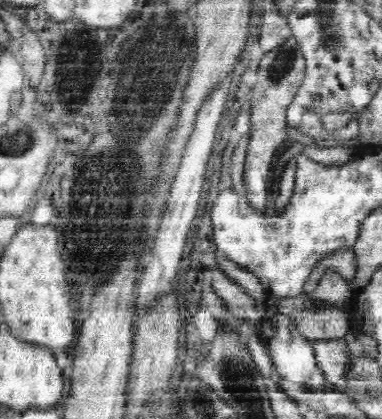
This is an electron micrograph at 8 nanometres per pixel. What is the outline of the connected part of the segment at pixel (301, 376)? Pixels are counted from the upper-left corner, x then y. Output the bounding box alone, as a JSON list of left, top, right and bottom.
[261,314,324,389]

